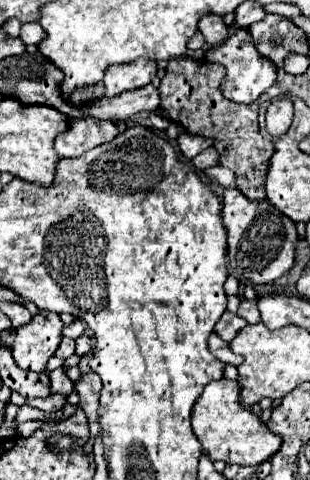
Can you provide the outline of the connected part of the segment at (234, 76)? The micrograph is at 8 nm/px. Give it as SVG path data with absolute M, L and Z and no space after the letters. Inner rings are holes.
M238 29L222 45L208 49L204 59L208 62L226 65L228 77L224 77L221 89L225 97L232 99L232 101L238 101L238 103L252 103L252 101L256 101L266 89L270 89L276 83L274 63L270 63L270 59L266 59L266 57L262 57L258 53L258 49L252 43L252 37L250 37L248 29Z

